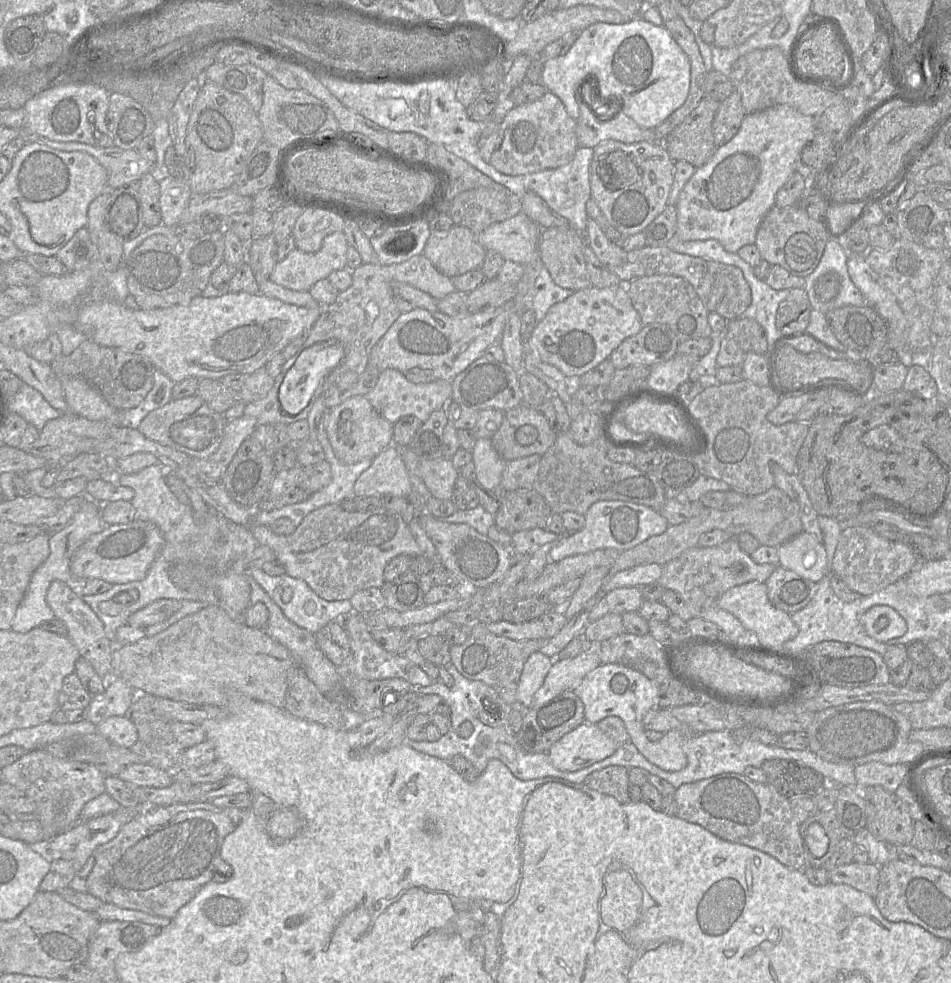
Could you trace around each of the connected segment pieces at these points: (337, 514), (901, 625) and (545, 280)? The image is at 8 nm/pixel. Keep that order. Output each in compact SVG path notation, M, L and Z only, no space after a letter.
M327 504L306 515L290 535L275 534L265 525L252 525L251 530L259 545L268 546L275 552L276 561L289 576L304 580L320 598L327 601L350 599L357 591L370 587L381 588L385 582L384 569L391 559L399 555L423 555L402 515L385 507L349 512L339 504Z
M875 605L861 616L861 624L867 634L879 642L903 636L907 631L904 618L893 608Z
M542 266L534 284L534 296L530 308L534 310L536 324L546 315L549 308L566 299L574 291L559 287L552 280L547 268Z

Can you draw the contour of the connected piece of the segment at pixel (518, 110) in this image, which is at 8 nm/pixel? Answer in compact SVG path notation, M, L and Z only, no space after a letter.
M547 91L540 99L514 106L506 114L489 163L506 175L524 175L566 165L579 147L576 128L577 121L569 116L562 101Z

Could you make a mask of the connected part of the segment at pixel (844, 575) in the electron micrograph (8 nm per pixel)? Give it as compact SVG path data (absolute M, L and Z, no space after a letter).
M848 524L843 525L830 572L838 576L852 591L866 596L904 578L919 562L910 546L886 539L876 534L870 526Z

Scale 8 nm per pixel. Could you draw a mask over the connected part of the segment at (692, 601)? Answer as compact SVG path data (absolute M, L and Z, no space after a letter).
M735 538L714 547L695 546L662 566L658 583L667 590L681 595L693 617L702 609L717 603L717 599L730 588L750 581L765 583L778 565L758 564L745 553Z

